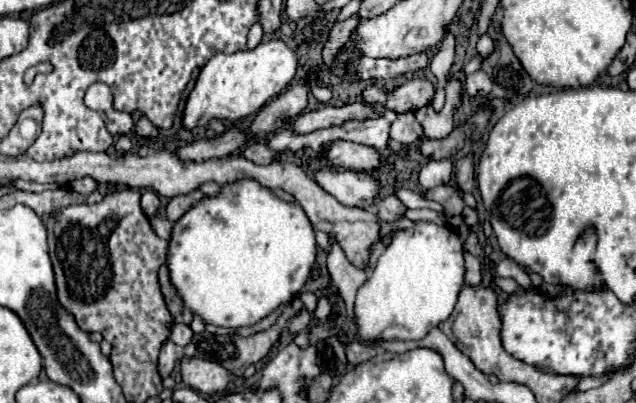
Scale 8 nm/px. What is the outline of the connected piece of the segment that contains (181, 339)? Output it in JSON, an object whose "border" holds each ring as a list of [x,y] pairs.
{"border":[[[176,323],[172,327],[172,335],[170,339],[176,343],[176,345],[188,345],[190,339],[192,339],[192,329],[190,325],[184,325],[184,323]]]}

